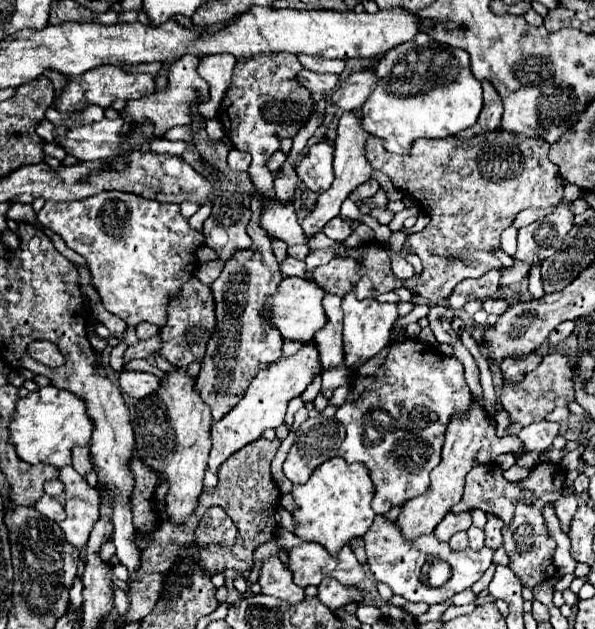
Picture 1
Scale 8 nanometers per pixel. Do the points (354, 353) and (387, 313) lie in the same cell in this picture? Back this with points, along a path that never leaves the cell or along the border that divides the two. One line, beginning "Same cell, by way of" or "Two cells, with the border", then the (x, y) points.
Same cell, by way of (383, 328)

